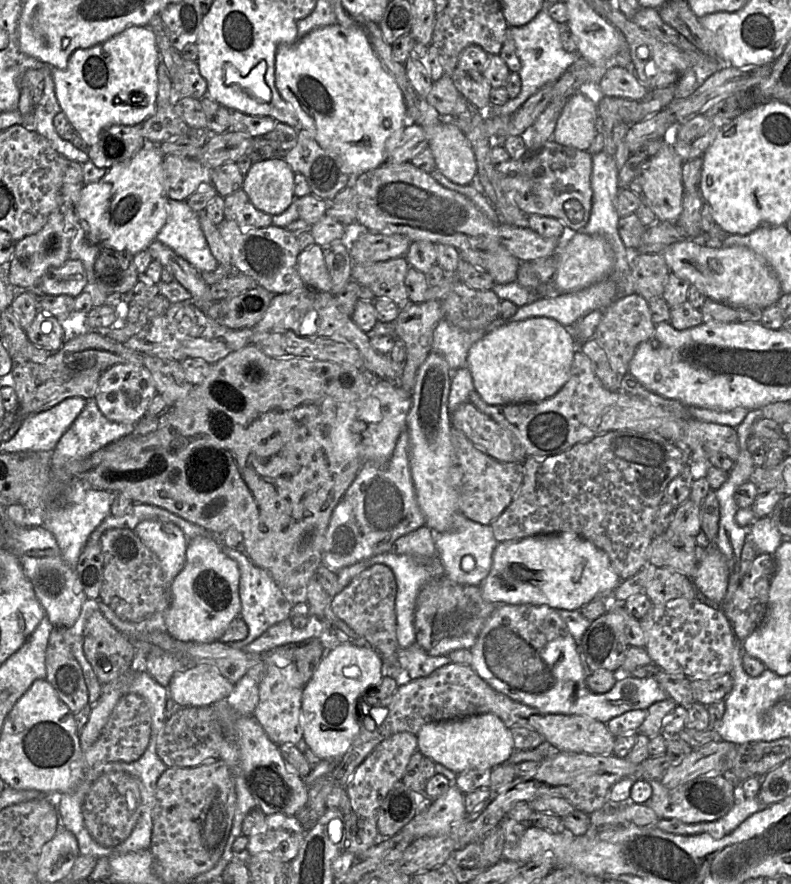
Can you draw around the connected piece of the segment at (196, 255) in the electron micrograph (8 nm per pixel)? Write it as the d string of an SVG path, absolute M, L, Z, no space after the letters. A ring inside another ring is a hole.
M169 199L168 219L156 239L199 272L212 272L219 266L202 231L198 212L192 210L185 200Z

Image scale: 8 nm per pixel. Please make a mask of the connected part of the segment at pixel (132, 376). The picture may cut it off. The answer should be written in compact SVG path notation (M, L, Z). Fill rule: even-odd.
M116 364L101 374L95 399L108 420L135 425L146 417L149 405L157 394L152 375L143 365Z

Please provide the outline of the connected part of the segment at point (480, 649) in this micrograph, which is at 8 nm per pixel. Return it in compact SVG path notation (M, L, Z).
M499 604L483 624L472 652L471 666L494 690L514 701L537 708L546 713L584 715L607 723L613 717L634 709L646 710L651 704L669 698L654 677L635 677L621 674L614 686L605 693L589 690L582 664L579 643L576 642L558 609L548 605Z

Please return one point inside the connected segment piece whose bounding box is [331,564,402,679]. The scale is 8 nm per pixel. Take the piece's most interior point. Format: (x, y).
(367, 604)

